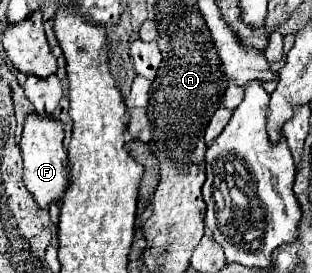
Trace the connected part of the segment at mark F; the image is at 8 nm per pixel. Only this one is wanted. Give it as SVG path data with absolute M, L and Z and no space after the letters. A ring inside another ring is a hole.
M27 114L21 134L21 154L23 154L23 180L27 190L35 196L41 208L47 208L51 202L59 202L67 188L67 152L63 148L63 122L53 116Z

